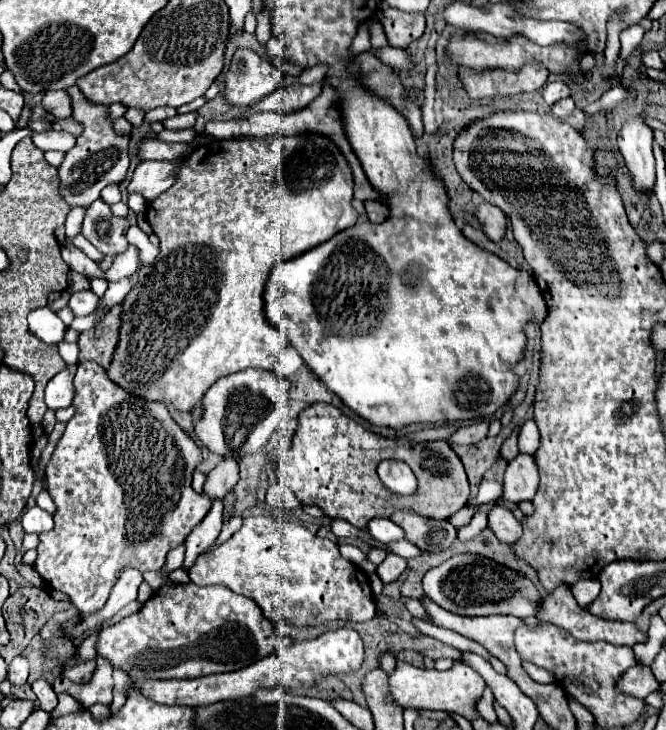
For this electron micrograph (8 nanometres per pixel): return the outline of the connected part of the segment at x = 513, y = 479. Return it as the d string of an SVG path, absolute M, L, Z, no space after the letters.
M518 453L516 459L508 461L504 475L504 499L520 503L530 501L538 489L538 467L534 455Z

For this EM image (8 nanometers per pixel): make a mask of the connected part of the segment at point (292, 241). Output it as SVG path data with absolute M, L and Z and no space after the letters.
M302 133L296 137L260 137L260 139L228 139L228 141L212 141L208 145L196 147L190 157L186 157L178 169L176 169L176 183L158 195L154 201L148 203L146 209L146 219L152 227L152 231L160 239L160 255L154 265L142 267L138 271L138 283L130 289L130 293L122 299L120 303L120 339L116 345L116 351L112 355L110 367L106 369L106 375L110 381L114 381L118 387L122 387L128 393L134 393L136 397L148 399L148 401L162 401L174 405L178 411L192 411L196 405L200 405L204 393L208 387L226 375L232 375L236 371L242 371L246 367L252 369L262 369L262 371L274 371L276 361L280 359L284 347L286 347L286 337L282 331L278 331L268 317L264 315L264 287L266 279L270 275L270 269L278 261L294 259L304 251L310 251L310 247L316 247L324 241L328 241L332 235L356 225L358 221L358 211L350 205L352 201L352 169L346 163L346 157L342 151L336 147L336 143L320 133Z

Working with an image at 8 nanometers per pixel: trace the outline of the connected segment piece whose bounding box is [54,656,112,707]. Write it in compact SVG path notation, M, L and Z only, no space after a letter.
M98 656L94 675L88 683L78 685L78 683L68 681L64 675L60 675L54 683L54 691L78 695L78 699L82 699L82 703L86 703L86 707L94 705L94 703L109 706L112 703L112 663L108 659Z

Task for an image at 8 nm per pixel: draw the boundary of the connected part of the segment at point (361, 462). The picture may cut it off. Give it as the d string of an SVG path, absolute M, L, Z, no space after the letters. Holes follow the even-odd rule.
M312 403L310 407L306 407L300 413L298 431L292 439L292 447L288 451L284 451L284 455L272 463L276 465L278 481L284 483L286 487L290 487L302 505L316 505L324 511L326 517L344 519L358 529L366 529L370 519L390 517L392 511L398 507L406 507L406 509L410 509L418 515L430 517L430 519L448 519L458 509L462 509L470 497L470 485L468 485L464 465L446 441L410 443L406 437L384 437L384 435L364 429L360 423L342 415L340 409L336 409L328 403ZM384 459L398 459L398 461L404 461L410 465L410 469L414 471L414 475L418 479L418 491L414 495L400 497L382 485L382 481L376 475L376 467Z

